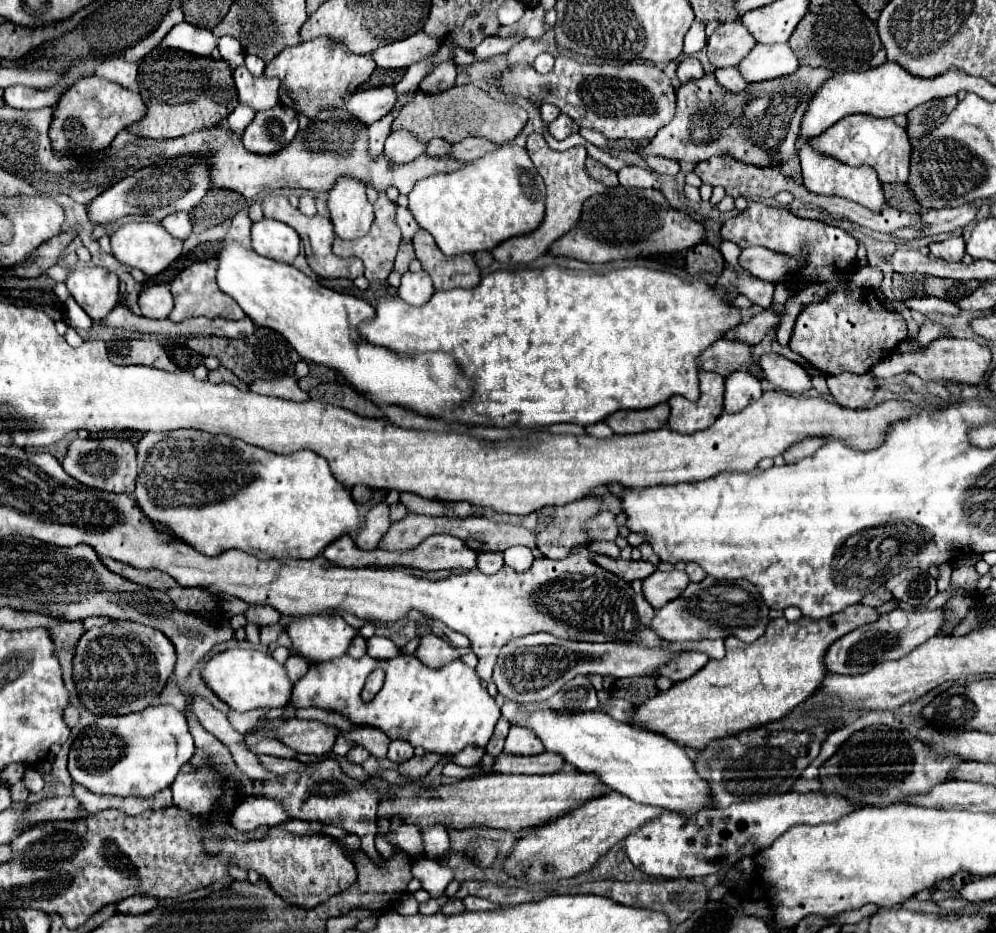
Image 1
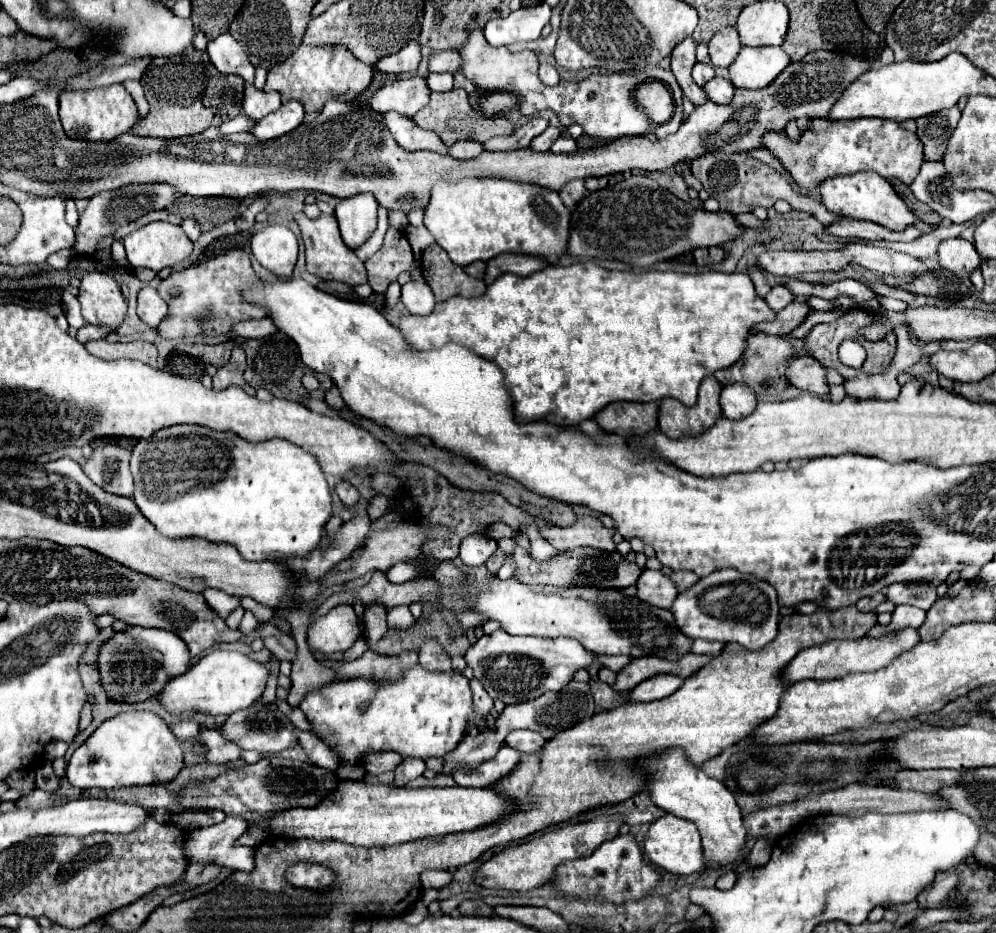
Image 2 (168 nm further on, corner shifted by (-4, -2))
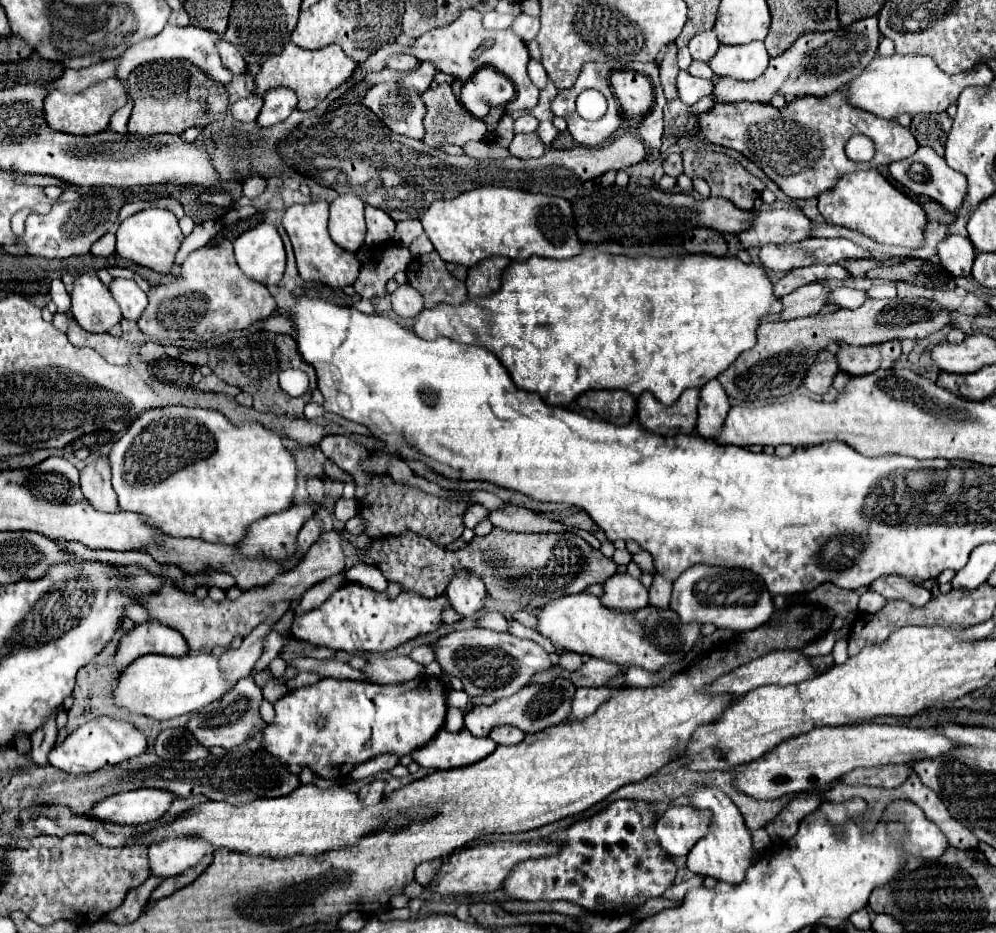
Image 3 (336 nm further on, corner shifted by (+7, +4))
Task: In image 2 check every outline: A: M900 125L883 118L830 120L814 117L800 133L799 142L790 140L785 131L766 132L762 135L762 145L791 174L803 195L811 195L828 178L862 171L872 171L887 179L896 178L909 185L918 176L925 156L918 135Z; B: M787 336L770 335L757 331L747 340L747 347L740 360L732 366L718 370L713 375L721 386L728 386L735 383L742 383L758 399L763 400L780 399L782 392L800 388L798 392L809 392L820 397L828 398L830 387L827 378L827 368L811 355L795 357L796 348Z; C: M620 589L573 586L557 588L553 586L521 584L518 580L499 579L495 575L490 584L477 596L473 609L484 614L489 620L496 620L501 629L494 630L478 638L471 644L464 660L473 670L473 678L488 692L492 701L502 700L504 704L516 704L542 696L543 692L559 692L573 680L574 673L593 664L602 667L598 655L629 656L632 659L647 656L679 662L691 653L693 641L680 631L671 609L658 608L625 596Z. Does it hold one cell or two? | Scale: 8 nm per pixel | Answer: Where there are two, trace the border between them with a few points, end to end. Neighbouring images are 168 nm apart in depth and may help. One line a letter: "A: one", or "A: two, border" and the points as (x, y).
A: one
B: two, border (794, 356), (788, 363), (788, 379), (791, 387)
C: two, border (501, 629), (512, 634), (571, 637), (597, 656)

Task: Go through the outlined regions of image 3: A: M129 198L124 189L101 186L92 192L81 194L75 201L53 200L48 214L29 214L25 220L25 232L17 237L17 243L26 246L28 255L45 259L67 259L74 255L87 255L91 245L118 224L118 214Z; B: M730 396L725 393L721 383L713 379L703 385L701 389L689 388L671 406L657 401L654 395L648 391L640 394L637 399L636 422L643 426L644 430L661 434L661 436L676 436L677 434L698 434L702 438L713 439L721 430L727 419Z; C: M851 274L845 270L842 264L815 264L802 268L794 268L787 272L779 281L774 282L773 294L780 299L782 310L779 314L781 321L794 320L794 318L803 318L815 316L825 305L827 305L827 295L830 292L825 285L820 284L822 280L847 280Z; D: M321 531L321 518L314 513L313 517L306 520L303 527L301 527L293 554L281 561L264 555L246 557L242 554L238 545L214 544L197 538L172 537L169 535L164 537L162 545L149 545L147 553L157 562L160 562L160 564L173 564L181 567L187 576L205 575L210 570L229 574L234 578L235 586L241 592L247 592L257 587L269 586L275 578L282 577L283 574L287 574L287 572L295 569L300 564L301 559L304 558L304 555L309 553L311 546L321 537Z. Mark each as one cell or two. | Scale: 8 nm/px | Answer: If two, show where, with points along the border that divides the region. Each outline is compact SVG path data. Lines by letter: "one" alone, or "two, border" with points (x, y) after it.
A: one
B: two, border (701, 389), (697, 404), (696, 433)
C: two, border (819, 283), (814, 282), (801, 285), (780, 299)
D: one

